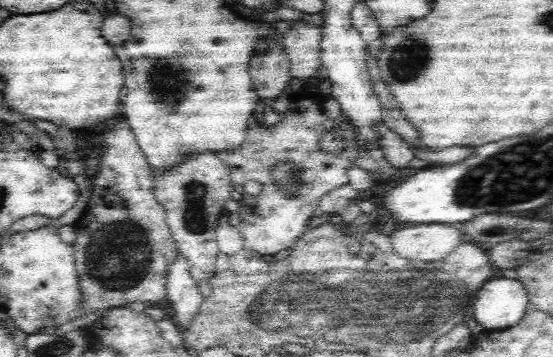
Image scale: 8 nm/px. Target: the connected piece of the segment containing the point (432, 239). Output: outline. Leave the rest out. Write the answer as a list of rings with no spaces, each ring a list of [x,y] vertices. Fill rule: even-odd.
[[[431,223],[395,231],[390,239],[398,259],[427,263],[443,259],[465,238],[454,225]]]

